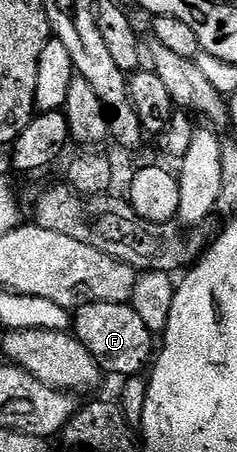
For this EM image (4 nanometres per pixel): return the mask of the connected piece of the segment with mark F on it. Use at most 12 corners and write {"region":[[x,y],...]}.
{"region":[[126,302],[74,311],[74,335],[105,375],[143,375],[152,330]]}

